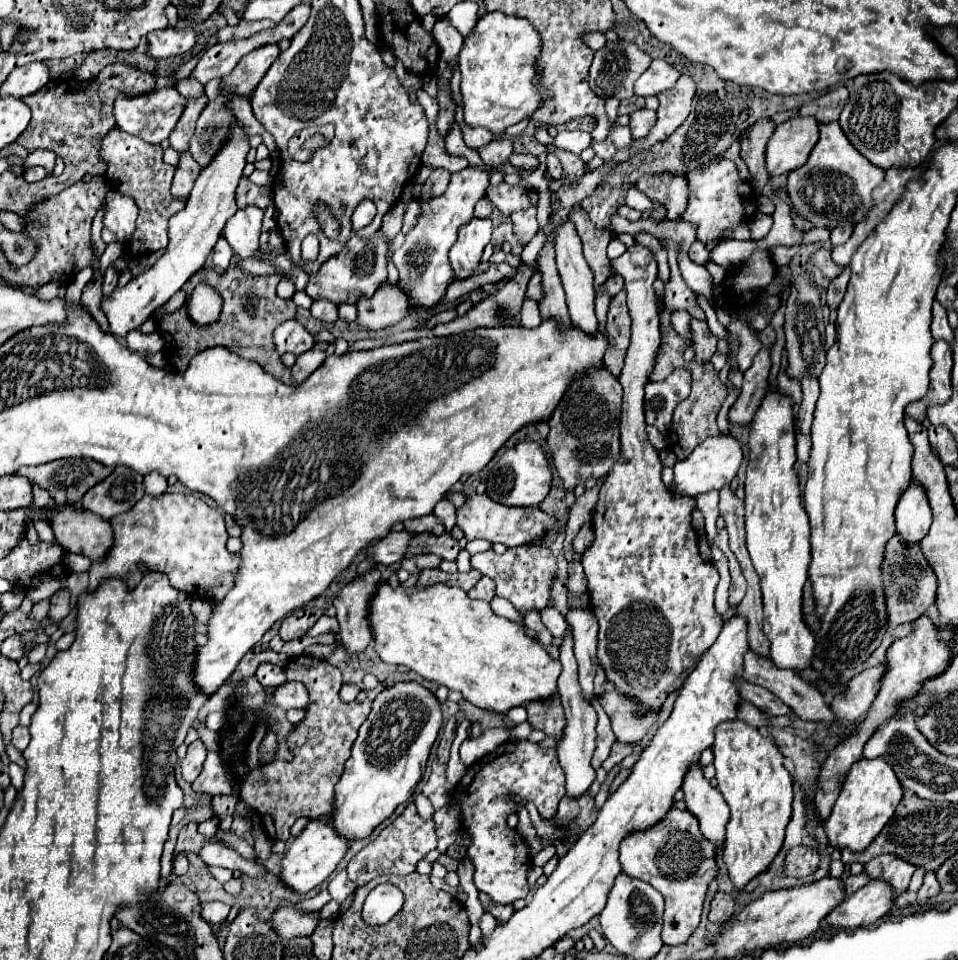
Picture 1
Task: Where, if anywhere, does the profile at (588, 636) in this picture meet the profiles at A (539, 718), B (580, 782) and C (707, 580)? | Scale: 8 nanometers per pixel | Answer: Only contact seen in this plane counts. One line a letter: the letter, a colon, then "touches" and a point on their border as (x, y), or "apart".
A: apart
B: touches (577, 669)
C: touches (597, 636)

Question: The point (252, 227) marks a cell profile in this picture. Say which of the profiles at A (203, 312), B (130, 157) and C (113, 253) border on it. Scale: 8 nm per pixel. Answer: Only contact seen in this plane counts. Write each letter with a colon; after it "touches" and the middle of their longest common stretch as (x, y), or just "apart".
A: apart
B: apart
C: apart

